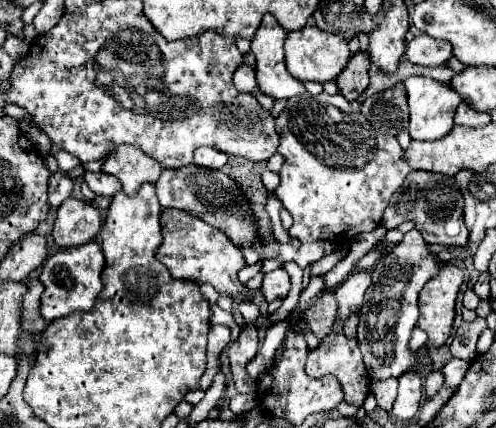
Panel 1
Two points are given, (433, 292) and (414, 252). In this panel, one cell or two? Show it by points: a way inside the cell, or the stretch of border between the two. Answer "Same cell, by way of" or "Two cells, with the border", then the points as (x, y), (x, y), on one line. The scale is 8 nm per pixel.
Two cells, with the border (416, 327), (420, 316), (418, 297), (425, 284), (429, 280), (434, 279), (440, 272), (440, 263)

